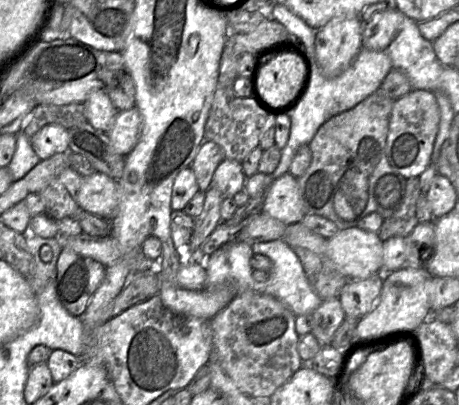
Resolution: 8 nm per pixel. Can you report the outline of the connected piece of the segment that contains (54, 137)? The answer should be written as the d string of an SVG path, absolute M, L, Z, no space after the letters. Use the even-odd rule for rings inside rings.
M48 124L30 139L30 144L39 159L46 160L69 149L68 132L59 124Z

